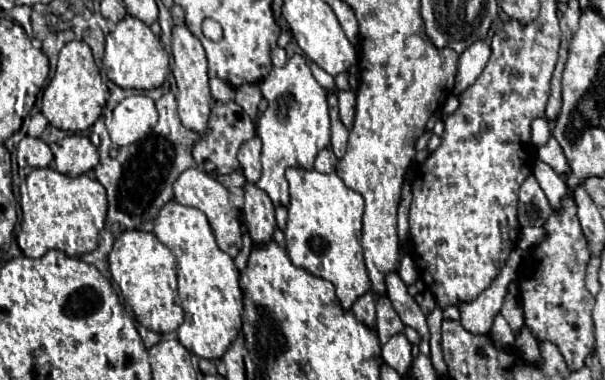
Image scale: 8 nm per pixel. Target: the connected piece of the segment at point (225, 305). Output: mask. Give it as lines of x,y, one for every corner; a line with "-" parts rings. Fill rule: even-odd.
167,202
157,220
153,234
177,258
179,298
185,310
185,322
177,328
177,340
195,356
205,360
219,360
229,350
241,328
243,294
239,290
239,270
223,250
219,250
213,230
205,214
197,208

